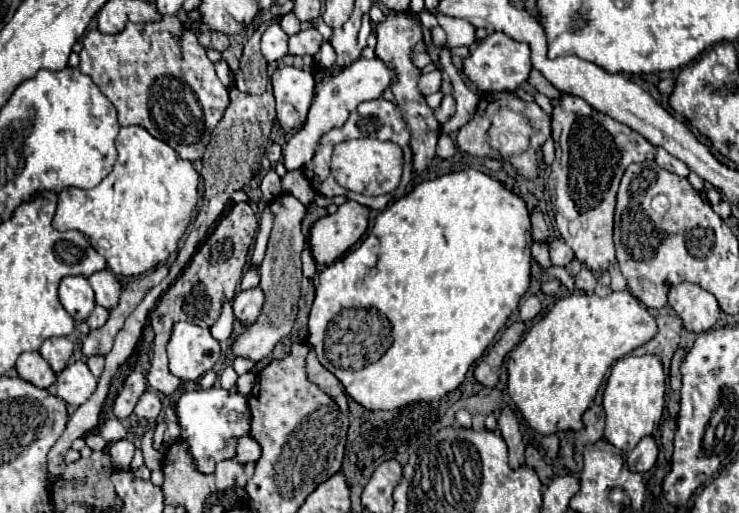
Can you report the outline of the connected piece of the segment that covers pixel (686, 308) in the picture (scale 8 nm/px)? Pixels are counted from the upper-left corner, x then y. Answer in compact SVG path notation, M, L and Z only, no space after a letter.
M686 281L672 289L672 293L668 295L668 305L678 313L682 327L690 333L708 331L720 317L716 297Z

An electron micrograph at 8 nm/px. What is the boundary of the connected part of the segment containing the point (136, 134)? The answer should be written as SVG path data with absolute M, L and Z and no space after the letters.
M140 125L122 127L116 137L116 149L118 149L118 159L112 173L104 177L96 187L88 191L68 187L58 193L54 227L58 231L70 231L70 229L82 231L88 237L90 245L106 259L108 269L114 275L138 277L150 271L152 267L158 267L158 263L164 263L170 257L170 253L178 249L180 237L190 225L192 213L198 203L200 177L190 161L176 155L176 151L168 143L152 137Z

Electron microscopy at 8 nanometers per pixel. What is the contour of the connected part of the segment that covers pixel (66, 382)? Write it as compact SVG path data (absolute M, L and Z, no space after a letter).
M84 361L70 363L56 381L56 395L68 405L80 407L96 389L96 377L90 373Z

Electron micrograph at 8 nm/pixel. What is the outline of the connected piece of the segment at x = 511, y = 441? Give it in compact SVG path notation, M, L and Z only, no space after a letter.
M504 407L500 411L500 417L498 417L498 429L508 445L508 451L510 451L510 467L516 469L516 467L522 467L524 465L524 449L526 445L522 443L522 435L520 435L520 427L518 427L518 419L514 415L514 411L510 407Z

